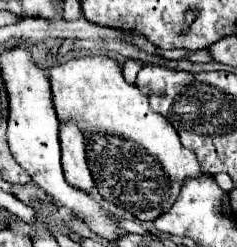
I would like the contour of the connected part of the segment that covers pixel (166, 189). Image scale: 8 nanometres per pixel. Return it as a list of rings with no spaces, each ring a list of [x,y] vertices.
[[[103,54],[71,58],[49,68],[49,82],[57,118],[77,120],[85,134],[87,164],[103,200],[151,222],[173,206],[187,178],[201,174],[195,154],[183,148],[169,120],[149,108],[147,96],[125,82],[117,60]]]

